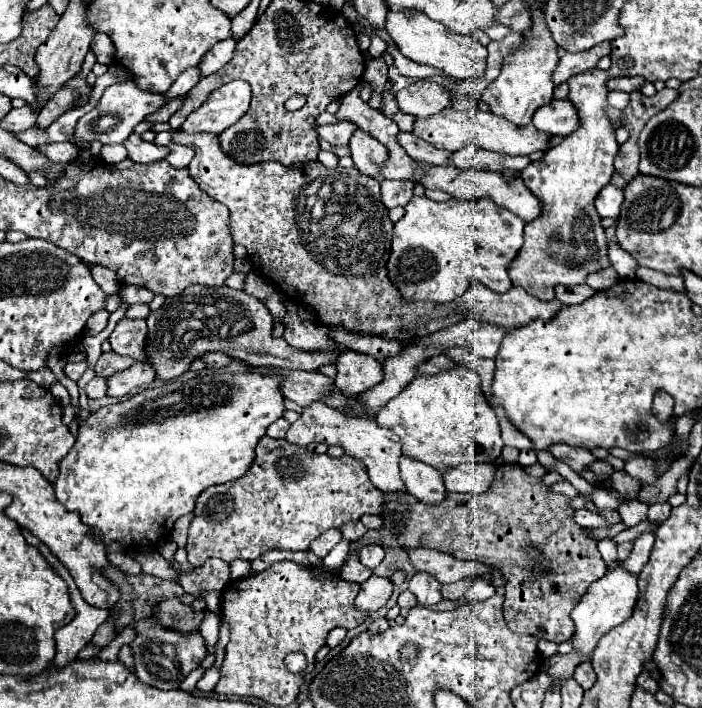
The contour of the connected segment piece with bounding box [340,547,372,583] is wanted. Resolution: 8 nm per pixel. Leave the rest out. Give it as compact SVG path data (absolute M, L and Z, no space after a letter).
M356 547L354 553L352 553L352 555L348 557L348 561L344 563L344 569L342 569L342 573L340 573L340 577L342 577L344 581L350 581L350 583L362 583L364 579L368 579L368 577L372 575L370 569L364 569L364 567L358 563L358 557L356 557L358 551L360 551L360 547Z

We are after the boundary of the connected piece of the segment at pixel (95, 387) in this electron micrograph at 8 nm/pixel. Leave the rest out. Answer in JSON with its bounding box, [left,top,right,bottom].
[86,377,106,399]

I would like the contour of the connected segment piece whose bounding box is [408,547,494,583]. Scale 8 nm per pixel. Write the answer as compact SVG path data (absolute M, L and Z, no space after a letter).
M414 547L408 549L408 557L414 569L428 571L442 583L460 581L470 575L494 575L494 569L490 565L484 565L480 561L462 561L436 549Z

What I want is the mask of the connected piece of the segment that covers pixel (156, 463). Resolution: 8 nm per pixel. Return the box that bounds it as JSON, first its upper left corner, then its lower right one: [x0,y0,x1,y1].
[54,369,284,549]

